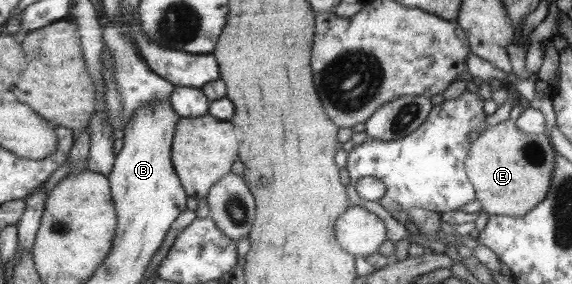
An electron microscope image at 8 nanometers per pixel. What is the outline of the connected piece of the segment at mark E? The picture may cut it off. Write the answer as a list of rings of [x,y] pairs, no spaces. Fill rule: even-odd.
[[[511,119],[502,121],[495,126],[488,125],[481,133],[477,134],[466,160],[466,171],[470,181],[474,184],[476,198],[480,201],[482,211],[489,215],[522,218],[547,197],[554,169],[554,148],[552,148],[551,140],[548,140],[548,137],[547,133],[526,134]]]

